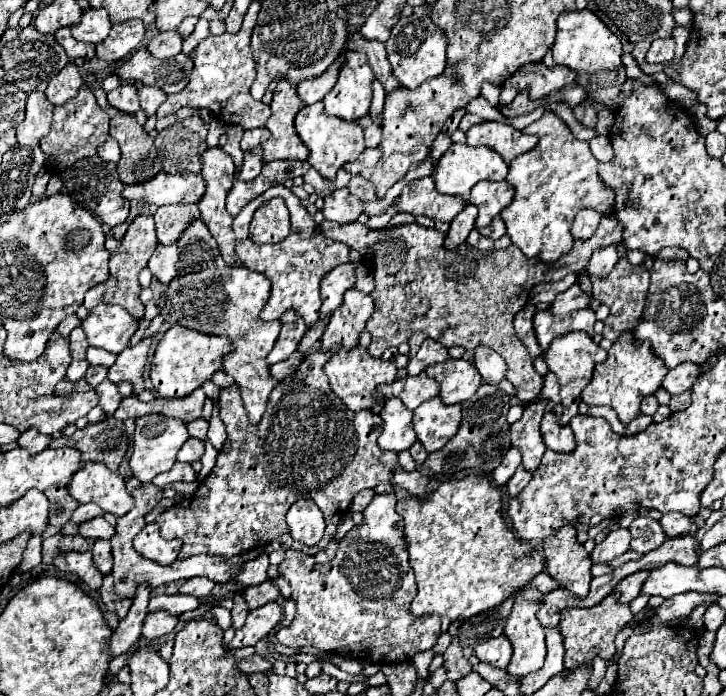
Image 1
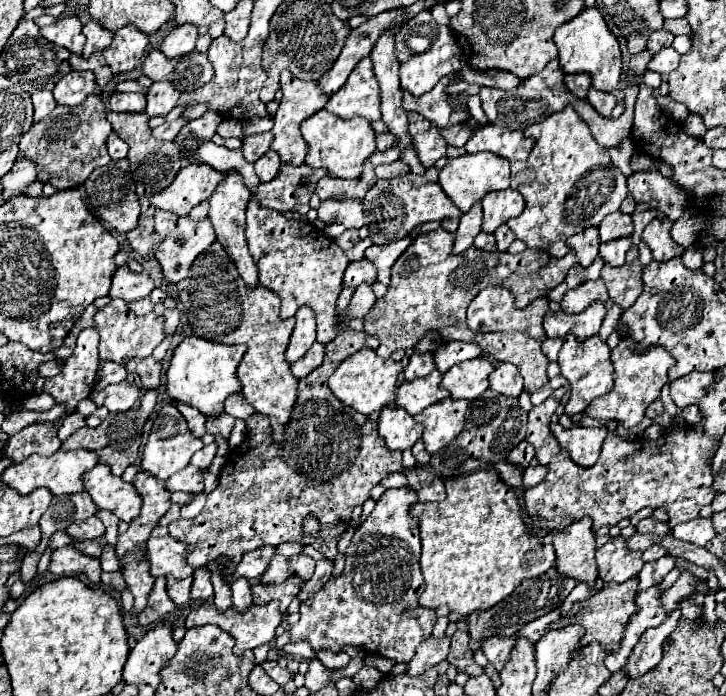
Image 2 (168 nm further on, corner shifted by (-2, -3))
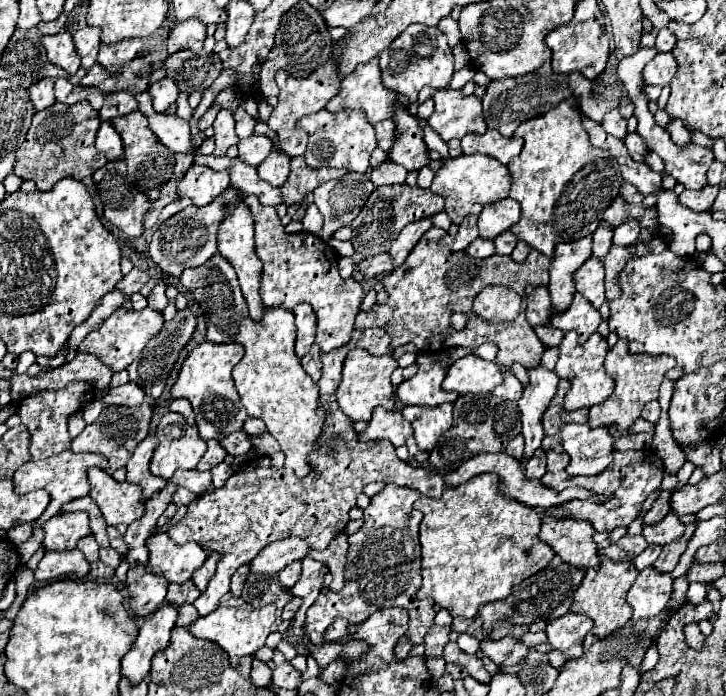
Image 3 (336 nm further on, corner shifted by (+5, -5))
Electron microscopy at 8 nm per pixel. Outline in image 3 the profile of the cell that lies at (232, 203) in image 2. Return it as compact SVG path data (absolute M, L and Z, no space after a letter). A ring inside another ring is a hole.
M245 201L237 203L237 207L225 211L225 219L219 223L219 231L217 231L217 251L233 265L243 297L249 305L249 315L253 319L261 319L263 315L263 303L259 297L259 277L261 277L261 261L257 261L255 255L255 241L253 241L253 219L251 219L251 211L245 205Z

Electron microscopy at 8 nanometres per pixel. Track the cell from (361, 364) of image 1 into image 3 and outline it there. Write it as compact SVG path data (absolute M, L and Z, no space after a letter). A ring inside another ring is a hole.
M353 349L345 363L341 373L341 383L337 387L337 403L341 411L351 417L353 421L369 421L375 407L383 407L390 411L395 408L393 385L391 385L391 373L397 369L397 361L391 355L369 355L365 349Z

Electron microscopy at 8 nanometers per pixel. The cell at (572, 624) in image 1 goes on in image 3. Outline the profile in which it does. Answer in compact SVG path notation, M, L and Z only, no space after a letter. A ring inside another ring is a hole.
M601 557L601 567L597 571L587 571L581 585L577 587L571 603L571 611L577 615L587 615L593 619L593 633L601 639L619 631L631 619L631 607L625 601L629 587L637 579L637 569L633 563L615 563L609 557Z

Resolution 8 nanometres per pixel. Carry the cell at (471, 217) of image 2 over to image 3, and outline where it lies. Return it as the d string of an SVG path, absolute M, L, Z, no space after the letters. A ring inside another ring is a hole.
M475 207L475 211L469 213L469 215L461 221L459 231L457 231L457 235L455 235L455 241L453 241L453 251L463 251L473 239L479 237L477 217L479 217L479 207Z

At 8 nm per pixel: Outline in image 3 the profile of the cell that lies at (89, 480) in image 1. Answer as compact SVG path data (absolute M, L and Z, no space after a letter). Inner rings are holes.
M89 467L87 477L91 485L89 497L101 509L107 525L129 525L145 513L141 503L141 487L127 481L117 483L111 475L97 467Z

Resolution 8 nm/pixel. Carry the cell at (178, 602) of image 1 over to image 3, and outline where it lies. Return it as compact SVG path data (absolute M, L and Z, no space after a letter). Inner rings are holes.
M135 567L127 571L127 589L131 593L129 609L137 617L145 617L153 613L165 601L168 581L160 575L143 573L145 567ZM143 599L149 601L147 609L143 607Z

